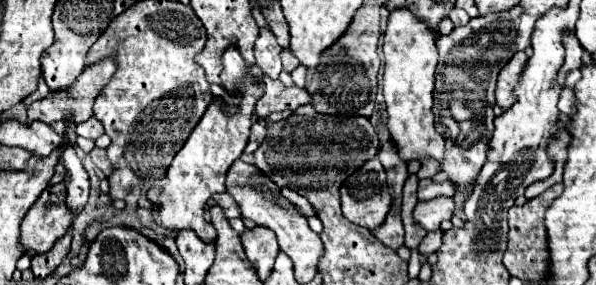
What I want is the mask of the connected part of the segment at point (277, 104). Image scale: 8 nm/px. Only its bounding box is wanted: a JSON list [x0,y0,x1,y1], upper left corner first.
[255,77,311,117]

